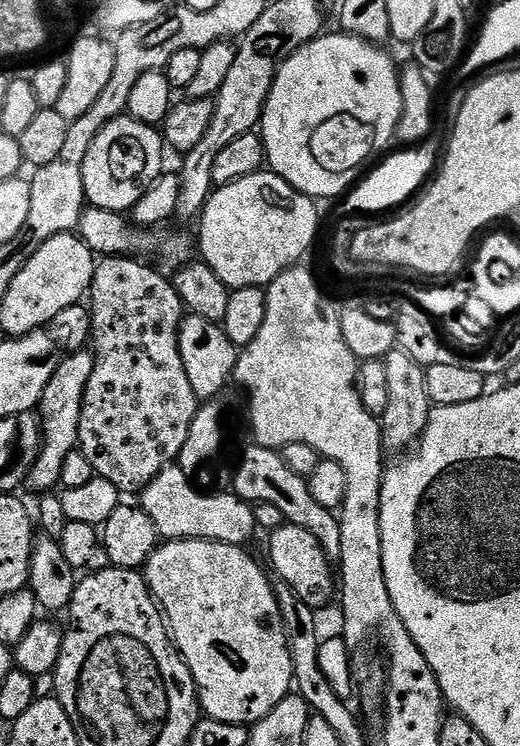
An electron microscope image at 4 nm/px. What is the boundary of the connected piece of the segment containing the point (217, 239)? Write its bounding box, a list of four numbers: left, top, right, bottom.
[198,170,320,288]

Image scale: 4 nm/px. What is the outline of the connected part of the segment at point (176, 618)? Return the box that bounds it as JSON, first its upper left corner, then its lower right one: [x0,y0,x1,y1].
[142,540,294,726]

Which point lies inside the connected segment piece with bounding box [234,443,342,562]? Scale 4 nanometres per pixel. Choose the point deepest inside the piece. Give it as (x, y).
(264, 477)

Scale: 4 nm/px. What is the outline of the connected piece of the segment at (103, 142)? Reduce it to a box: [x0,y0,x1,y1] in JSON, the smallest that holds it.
[82,114,166,214]

